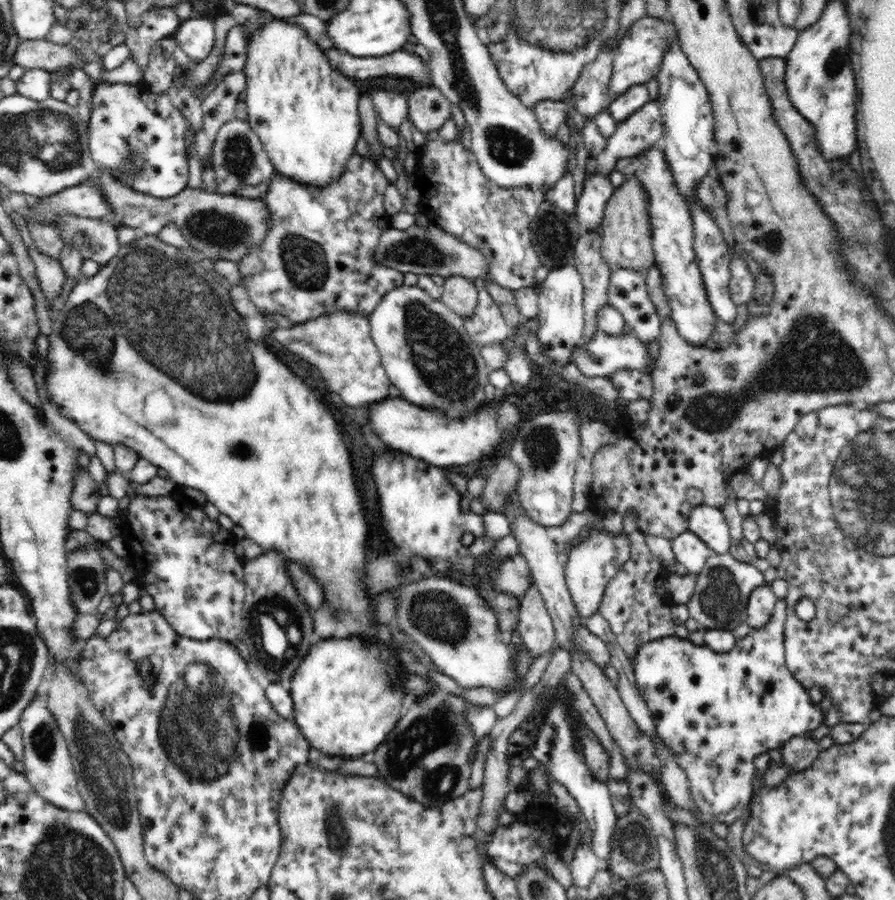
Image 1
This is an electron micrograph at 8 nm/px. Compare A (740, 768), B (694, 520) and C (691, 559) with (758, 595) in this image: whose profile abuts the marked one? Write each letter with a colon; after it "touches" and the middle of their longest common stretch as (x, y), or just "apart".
A: touches (768, 620)
B: apart
C: apart

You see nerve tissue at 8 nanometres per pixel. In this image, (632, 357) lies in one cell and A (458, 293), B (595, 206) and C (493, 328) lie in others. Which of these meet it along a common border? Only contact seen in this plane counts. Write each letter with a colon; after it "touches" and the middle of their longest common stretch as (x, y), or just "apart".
A: apart
B: apart
C: apart

